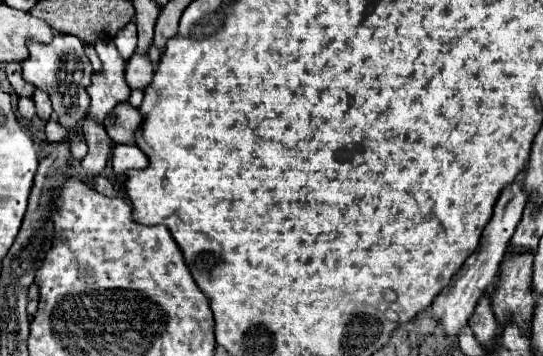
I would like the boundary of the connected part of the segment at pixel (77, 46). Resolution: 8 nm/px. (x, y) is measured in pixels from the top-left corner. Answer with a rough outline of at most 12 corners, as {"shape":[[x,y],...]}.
{"shape":[[57,33],[27,41],[23,79],[51,97],[57,121],[77,129],[93,75],[83,43]]}

